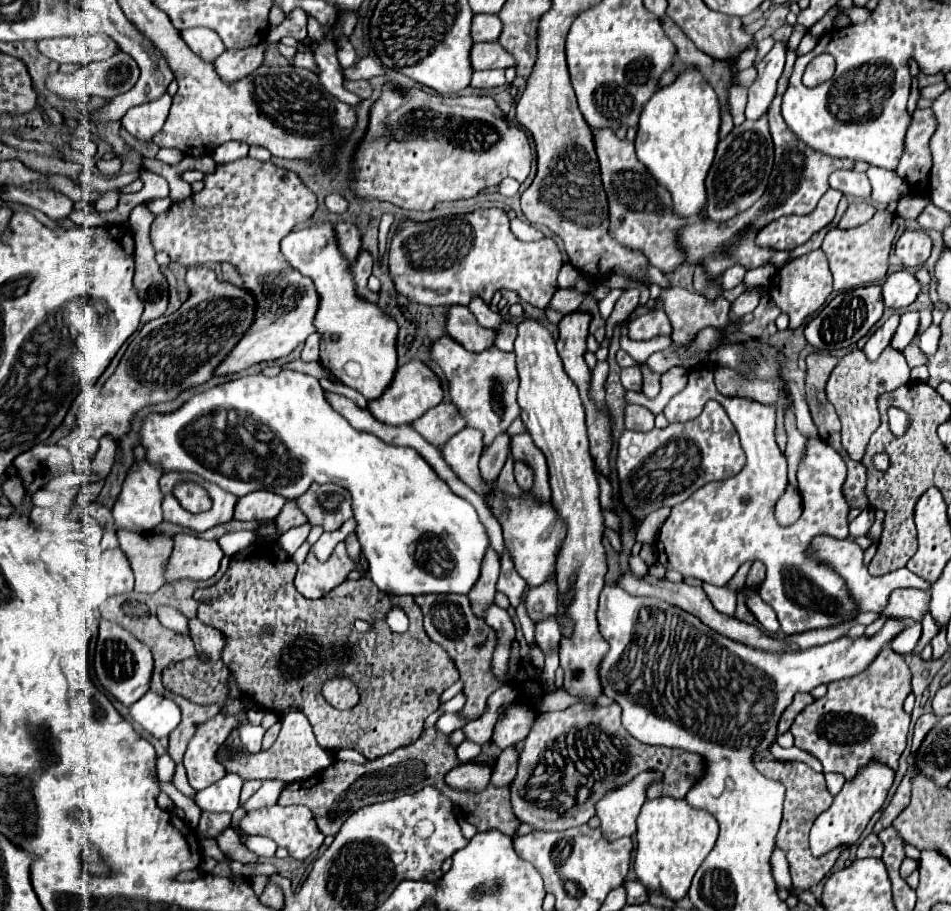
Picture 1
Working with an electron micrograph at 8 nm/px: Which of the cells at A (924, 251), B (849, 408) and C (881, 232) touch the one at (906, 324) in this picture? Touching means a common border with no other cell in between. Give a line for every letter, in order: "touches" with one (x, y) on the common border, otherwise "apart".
A: apart
B: touches (896, 348)
C: apart

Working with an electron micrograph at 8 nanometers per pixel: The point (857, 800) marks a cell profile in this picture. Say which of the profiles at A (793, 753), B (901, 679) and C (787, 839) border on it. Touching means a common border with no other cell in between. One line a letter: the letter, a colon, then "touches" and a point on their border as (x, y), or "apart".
A: apart
B: touches (871, 762)
C: touches (809, 834)

